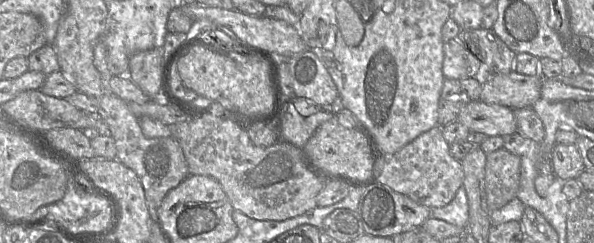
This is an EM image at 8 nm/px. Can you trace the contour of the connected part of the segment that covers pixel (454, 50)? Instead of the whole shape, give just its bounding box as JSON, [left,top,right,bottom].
[442,38,487,85]

